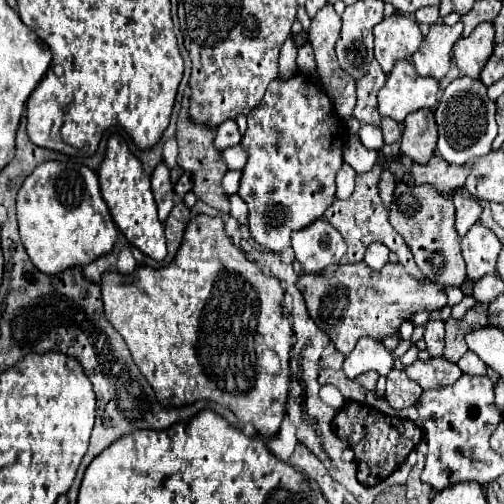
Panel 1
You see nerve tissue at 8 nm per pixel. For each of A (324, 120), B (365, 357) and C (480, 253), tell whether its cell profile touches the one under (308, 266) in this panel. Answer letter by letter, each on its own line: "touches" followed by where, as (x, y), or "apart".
A: touches (303, 228)
B: apart
C: apart

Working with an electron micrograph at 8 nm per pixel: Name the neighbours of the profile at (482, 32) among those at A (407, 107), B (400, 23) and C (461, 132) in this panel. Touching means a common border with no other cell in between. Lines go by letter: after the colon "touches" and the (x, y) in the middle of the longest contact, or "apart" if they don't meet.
A: apart
B: apart
C: touches (469, 77)

